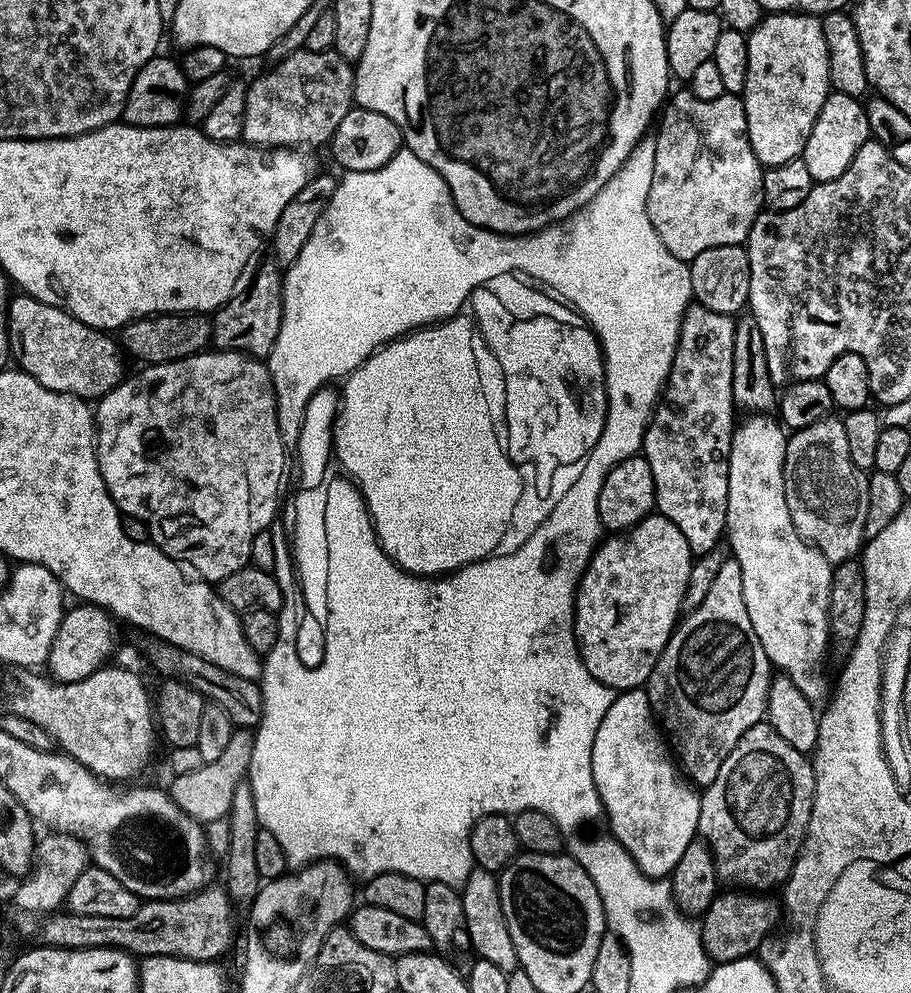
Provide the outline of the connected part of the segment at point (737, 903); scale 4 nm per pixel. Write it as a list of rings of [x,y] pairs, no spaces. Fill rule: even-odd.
[[[724,890],[721,891],[712,901],[710,902],[710,906],[704,913],[702,913],[702,919],[699,921],[700,926],[700,937],[702,938],[702,942],[704,943],[704,949],[706,950],[706,954],[708,955],[709,961],[715,962],[716,964],[725,964],[726,962],[730,962],[731,960],[737,960],[738,958],[742,958],[743,956],[751,956],[753,953],[757,951],[763,945],[764,941],[769,939],[773,935],[772,927],[776,924],[776,919],[779,916],[782,916],[781,909],[778,907],[776,909],[776,904],[772,900],[767,900],[767,895],[757,894],[752,890]]]

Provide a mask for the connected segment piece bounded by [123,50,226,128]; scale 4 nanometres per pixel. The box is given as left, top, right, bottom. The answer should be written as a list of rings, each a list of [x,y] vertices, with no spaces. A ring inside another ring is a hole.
[[[192,50],[183,53],[181,69],[170,57],[164,55],[157,54],[153,60],[146,62],[146,66],[142,66],[142,70],[138,70],[124,107],[123,119],[127,123],[139,128],[166,128],[175,125],[184,115],[184,97],[188,94],[190,82],[197,84],[202,82],[202,78],[214,78],[214,74],[225,71],[226,68],[223,59],[204,60],[203,53]]]

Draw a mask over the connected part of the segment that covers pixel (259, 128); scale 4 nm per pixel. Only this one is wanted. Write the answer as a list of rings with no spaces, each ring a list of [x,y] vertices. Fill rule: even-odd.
[[[301,50],[290,54],[285,60],[277,60],[269,72],[264,72],[246,88],[246,114],[244,115],[243,143],[254,144],[258,148],[291,148],[309,150],[319,144],[327,145],[332,139],[338,122],[354,107],[352,87],[356,81],[353,65],[335,52],[309,52]]]

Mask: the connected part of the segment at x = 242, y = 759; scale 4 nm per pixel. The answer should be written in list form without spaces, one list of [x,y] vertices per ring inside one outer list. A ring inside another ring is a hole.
[[[237,727],[232,733],[226,750],[215,762],[203,762],[199,768],[189,773],[173,775],[170,795],[177,808],[192,820],[207,826],[215,820],[227,817],[230,810],[230,801],[234,798],[234,789],[245,781],[250,766],[250,758],[254,754],[255,735],[249,729]]]

